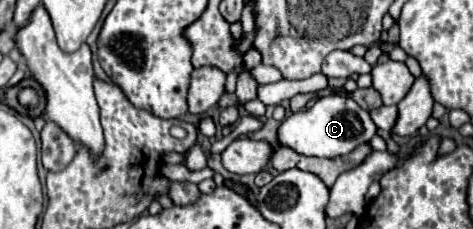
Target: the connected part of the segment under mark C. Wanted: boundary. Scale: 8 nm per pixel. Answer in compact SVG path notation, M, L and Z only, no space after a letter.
M329 94L319 98L313 108L299 110L287 116L279 128L279 144L293 148L305 156L319 156L319 158L337 158L349 154L359 144L369 142L377 134L377 126L373 124L367 110L363 110L355 100L349 96L343 98L339 94Z

